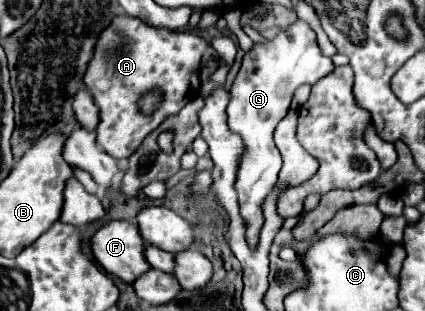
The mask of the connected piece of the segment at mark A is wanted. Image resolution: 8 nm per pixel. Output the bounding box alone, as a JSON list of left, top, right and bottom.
[84,16,208,158]

